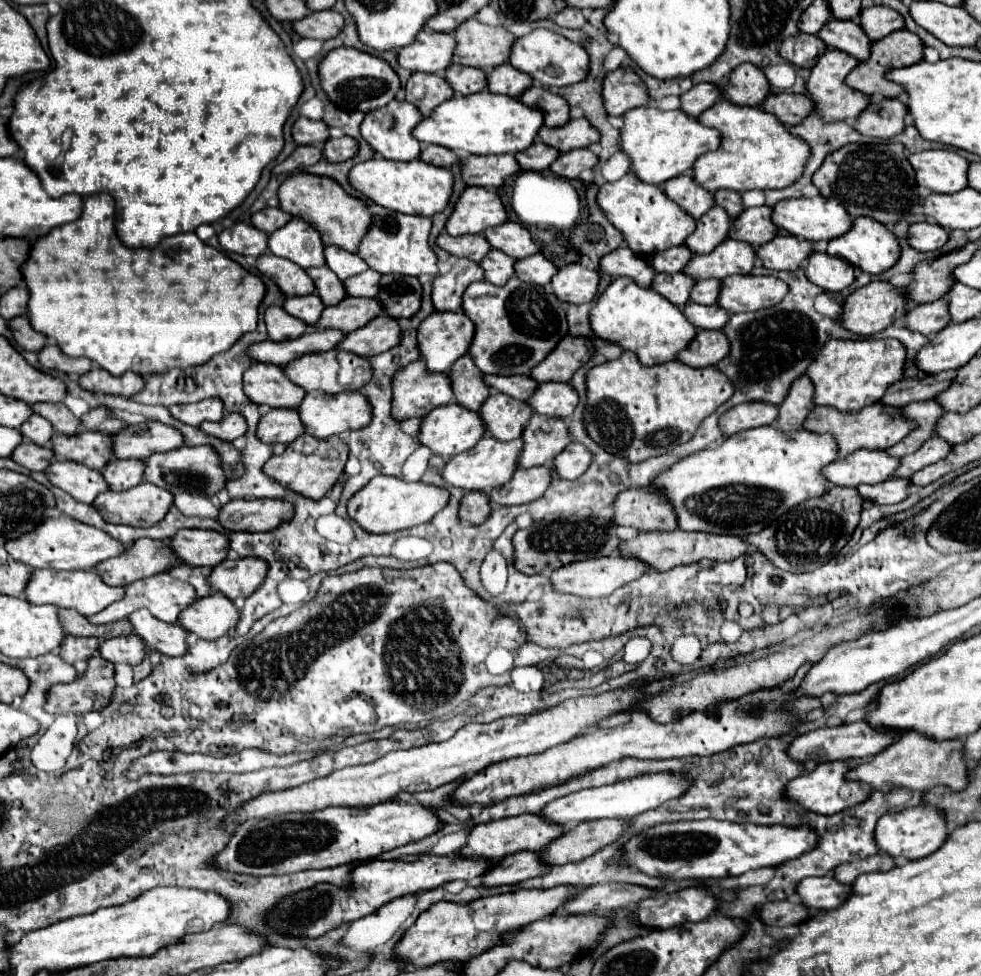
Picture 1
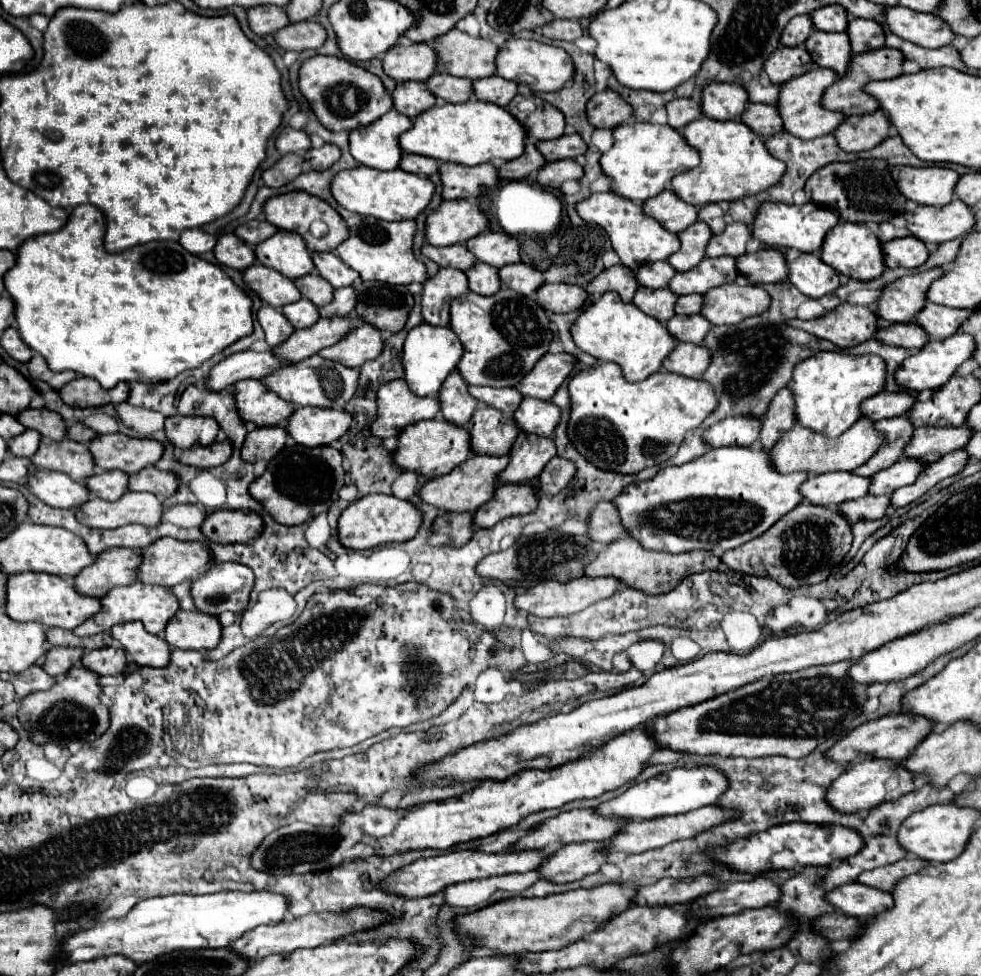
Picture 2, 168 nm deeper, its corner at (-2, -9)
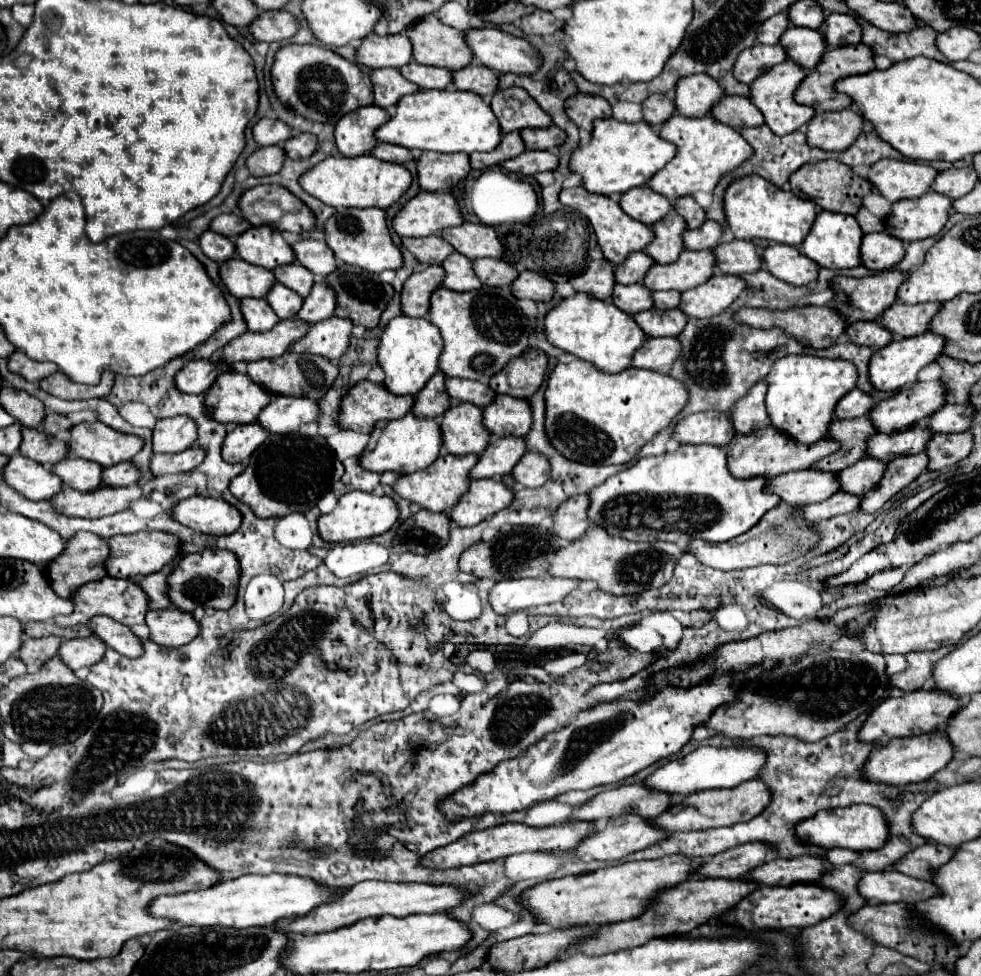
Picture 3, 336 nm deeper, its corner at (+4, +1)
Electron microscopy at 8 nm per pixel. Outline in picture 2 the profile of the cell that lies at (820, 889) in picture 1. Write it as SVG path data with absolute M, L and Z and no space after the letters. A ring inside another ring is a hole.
M859 882L845 884L833 892L827 892L827 900L841 912L855 918L871 918L893 908L891 892L873 890L869 886L861 886Z

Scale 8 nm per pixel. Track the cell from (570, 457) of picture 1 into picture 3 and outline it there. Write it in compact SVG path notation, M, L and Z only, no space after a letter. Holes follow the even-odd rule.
M527 452L523 456L523 460L519 460L519 464L515 466L515 470L511 474L523 486L539 488L549 480L551 464L549 464L547 456L543 456L539 452Z

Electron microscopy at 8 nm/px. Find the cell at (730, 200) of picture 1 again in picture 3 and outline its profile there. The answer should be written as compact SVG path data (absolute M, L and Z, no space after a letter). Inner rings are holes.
M683 196L679 200L675 200L673 204L675 212L679 212L685 220L687 220L687 228L699 228L707 218L705 218L705 210L695 202L693 196Z

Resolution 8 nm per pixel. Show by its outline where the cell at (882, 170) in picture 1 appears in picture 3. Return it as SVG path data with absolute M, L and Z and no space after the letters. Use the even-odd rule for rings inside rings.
M823 160L815 164L805 164L789 178L791 190L795 194L801 194L807 200L813 200L819 208L831 210L831 212L843 212L843 214L857 214L863 202L863 196L873 190L873 184L859 174L855 174L849 166L837 162L837 160Z

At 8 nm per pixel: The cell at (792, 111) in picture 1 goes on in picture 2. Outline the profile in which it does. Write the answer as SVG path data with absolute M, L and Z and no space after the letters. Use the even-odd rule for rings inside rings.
M749 104L739 120L745 126L753 128L753 132L761 138L769 138L783 130L783 120L777 114L775 106L767 106L767 104Z

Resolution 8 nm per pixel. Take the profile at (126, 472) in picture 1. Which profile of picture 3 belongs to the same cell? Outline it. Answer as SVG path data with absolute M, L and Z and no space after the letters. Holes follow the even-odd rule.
M69 456L69 460L61 460L51 470L63 480L65 486L71 486L81 492L95 490L103 482L103 478L101 478L103 466L95 464L95 462L87 462L83 458Z

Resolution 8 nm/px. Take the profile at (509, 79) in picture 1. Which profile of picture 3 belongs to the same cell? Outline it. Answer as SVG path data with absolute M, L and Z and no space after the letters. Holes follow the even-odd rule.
M469 64L469 66L453 72L453 84L459 90L469 90L469 92L477 92L481 96L487 96L487 94L497 92L499 76L487 66Z

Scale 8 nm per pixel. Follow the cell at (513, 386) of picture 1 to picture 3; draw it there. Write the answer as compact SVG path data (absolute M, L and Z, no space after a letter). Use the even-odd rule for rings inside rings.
M449 378L445 382L447 394L457 402L471 402L481 408L491 404L495 400L495 390L489 388L489 384L483 384L479 380L465 380L465 378Z

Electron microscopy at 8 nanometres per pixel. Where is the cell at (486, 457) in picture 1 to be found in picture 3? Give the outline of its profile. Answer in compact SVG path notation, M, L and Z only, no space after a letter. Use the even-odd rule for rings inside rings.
M443 452L443 456L439 456L439 460L435 460L435 464L431 464L431 468L425 468L423 472L405 474L403 478L399 478L395 482L393 488L401 498L405 498L409 502L417 502L431 512L445 512L445 510L451 510L455 504L459 504L459 500L469 490L469 484L471 484L469 472L477 464L477 460L479 460L477 454L455 456L449 452Z

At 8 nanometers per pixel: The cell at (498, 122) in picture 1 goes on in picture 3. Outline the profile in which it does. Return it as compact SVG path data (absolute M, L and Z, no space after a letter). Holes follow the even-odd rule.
M447 88L447 90L421 90L411 96L403 96L397 102L397 110L389 122L385 122L377 132L375 132L379 142L389 142L397 146L405 146L409 150L419 148L419 150L435 150L435 152L489 152L495 150L503 138L501 126L497 122L497 116L491 112L491 106L475 92L465 92L457 88Z

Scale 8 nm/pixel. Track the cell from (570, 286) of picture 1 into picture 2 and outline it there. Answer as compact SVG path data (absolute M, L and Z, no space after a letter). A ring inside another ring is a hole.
M543 284L537 288L537 302L555 314L579 310L585 300L587 292L573 284Z

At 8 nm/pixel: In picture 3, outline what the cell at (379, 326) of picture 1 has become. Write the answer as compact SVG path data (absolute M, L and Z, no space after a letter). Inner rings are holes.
M331 316L331 320L321 320L311 324L307 336L291 344L289 352L297 354L319 354L337 362L343 352L347 352L351 342L353 322L347 318Z

